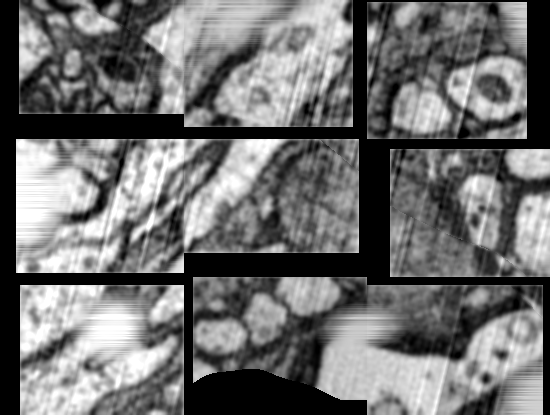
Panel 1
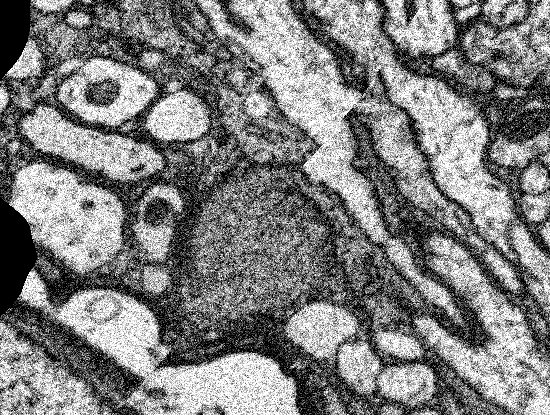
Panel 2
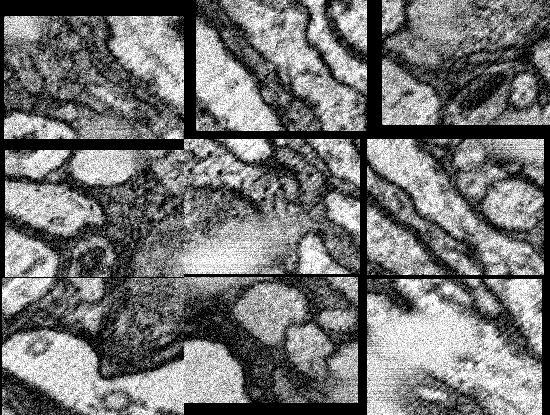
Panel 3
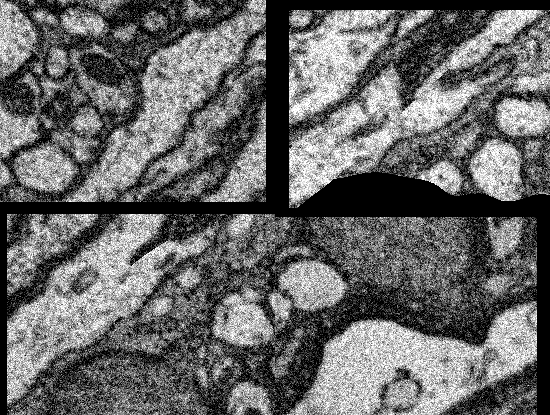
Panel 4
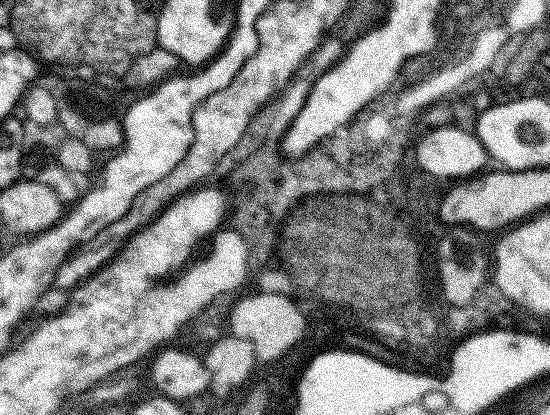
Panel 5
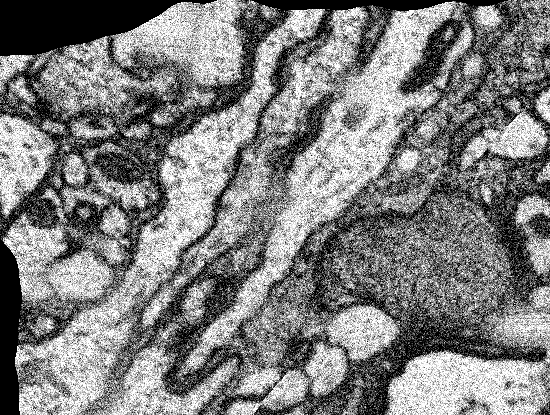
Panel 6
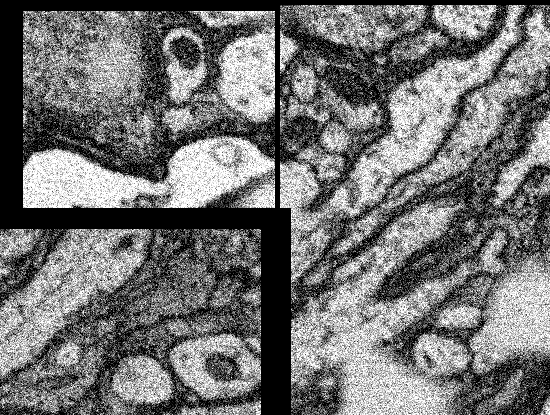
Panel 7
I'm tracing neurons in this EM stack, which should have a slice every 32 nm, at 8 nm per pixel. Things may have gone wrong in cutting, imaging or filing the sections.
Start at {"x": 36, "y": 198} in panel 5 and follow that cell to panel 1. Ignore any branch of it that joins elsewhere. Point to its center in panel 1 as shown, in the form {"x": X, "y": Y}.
{"x": 69, "y": 192}

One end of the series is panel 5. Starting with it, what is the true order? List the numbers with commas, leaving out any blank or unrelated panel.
5, 3, 7, 2, 6, 4, 1

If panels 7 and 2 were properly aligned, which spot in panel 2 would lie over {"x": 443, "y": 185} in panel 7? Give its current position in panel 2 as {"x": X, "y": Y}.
{"x": 420, "y": 210}

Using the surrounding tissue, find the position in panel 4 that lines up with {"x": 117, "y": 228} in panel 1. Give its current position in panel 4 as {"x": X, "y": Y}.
{"x": 390, "y": 17}

